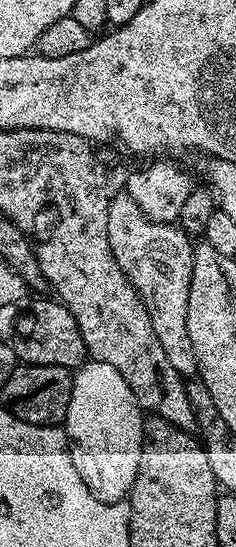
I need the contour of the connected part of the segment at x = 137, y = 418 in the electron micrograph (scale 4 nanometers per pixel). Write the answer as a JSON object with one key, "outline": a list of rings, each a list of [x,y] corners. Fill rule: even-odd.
{"outline":[[[88,359],[80,368],[74,369],[69,410],[65,421],[69,451],[73,458],[73,466],[77,466],[77,474],[81,474],[81,482],[85,482],[85,486],[89,486],[93,495],[107,504],[117,504],[128,499],[133,482],[137,478],[141,450],[145,443],[144,419],[145,413],[140,408],[133,390],[129,390],[129,382],[125,382],[125,378],[121,378],[121,374],[117,374],[117,370],[109,366],[109,362]]]}

